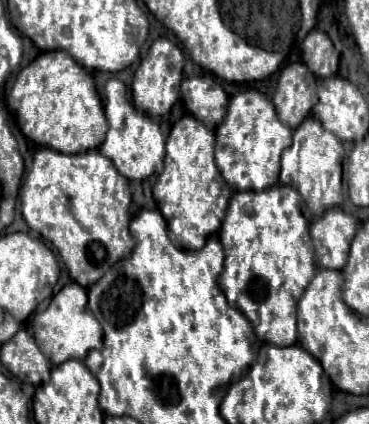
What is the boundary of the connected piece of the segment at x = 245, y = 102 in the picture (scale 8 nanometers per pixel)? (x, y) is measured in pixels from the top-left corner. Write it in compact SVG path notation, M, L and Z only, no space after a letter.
M246 90L230 98L224 122L216 130L216 164L234 190L260 192L278 184L280 156L292 144L292 130L276 116L274 104L258 90Z

